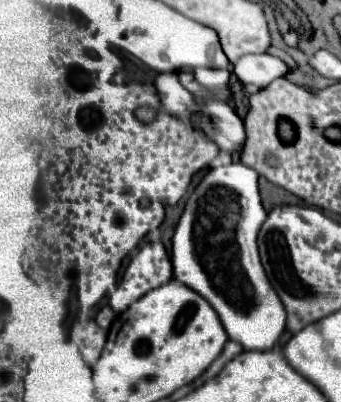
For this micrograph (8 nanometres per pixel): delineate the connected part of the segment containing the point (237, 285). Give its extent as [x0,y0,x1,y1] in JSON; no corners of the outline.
[172,162,286,350]

